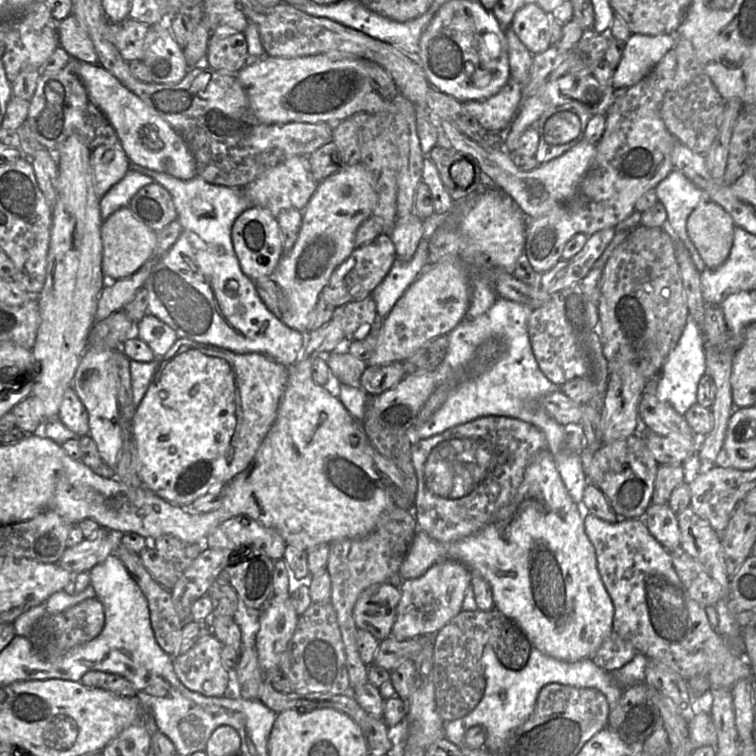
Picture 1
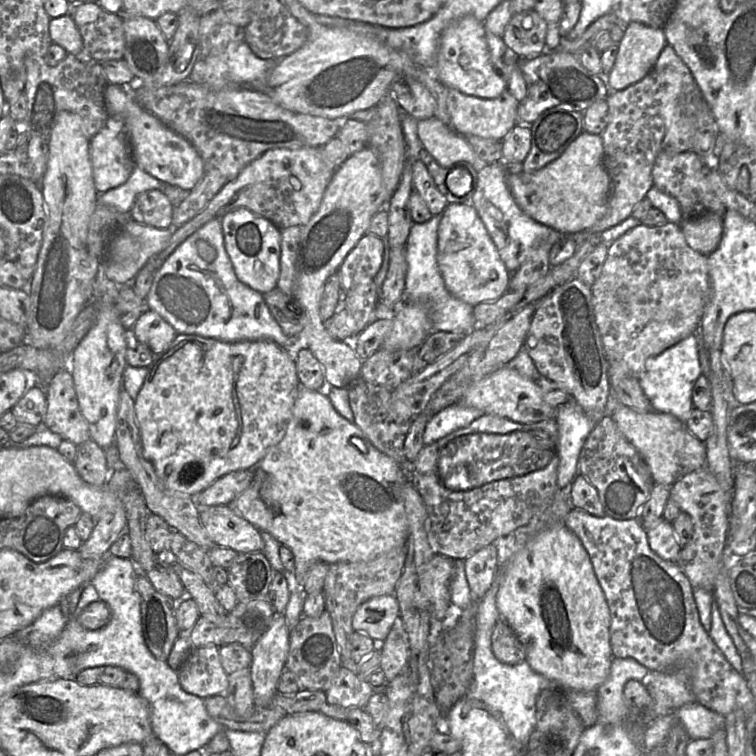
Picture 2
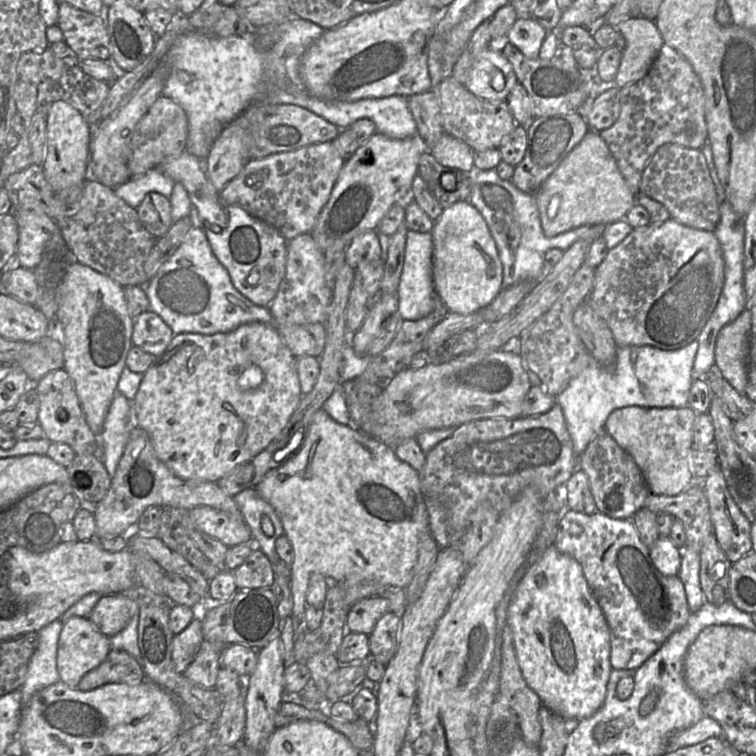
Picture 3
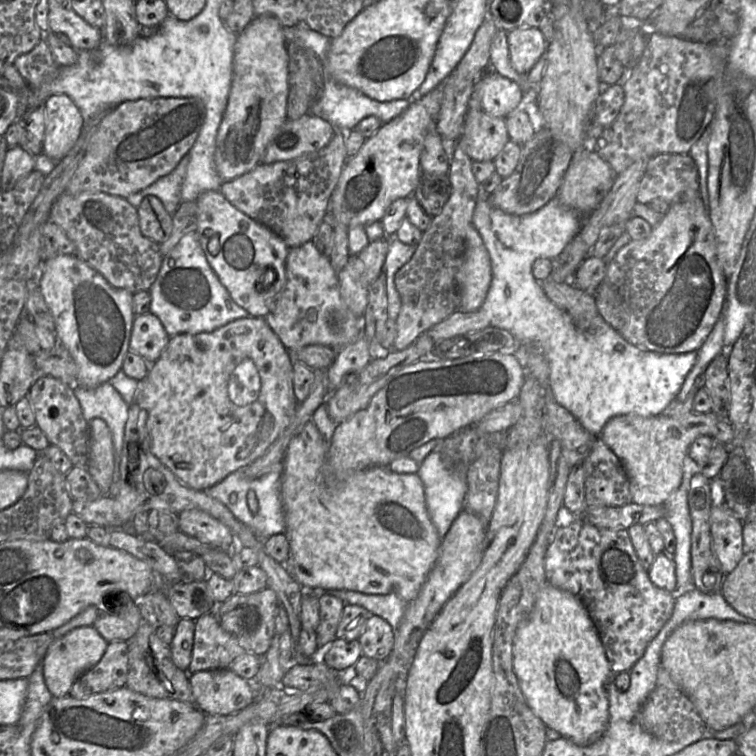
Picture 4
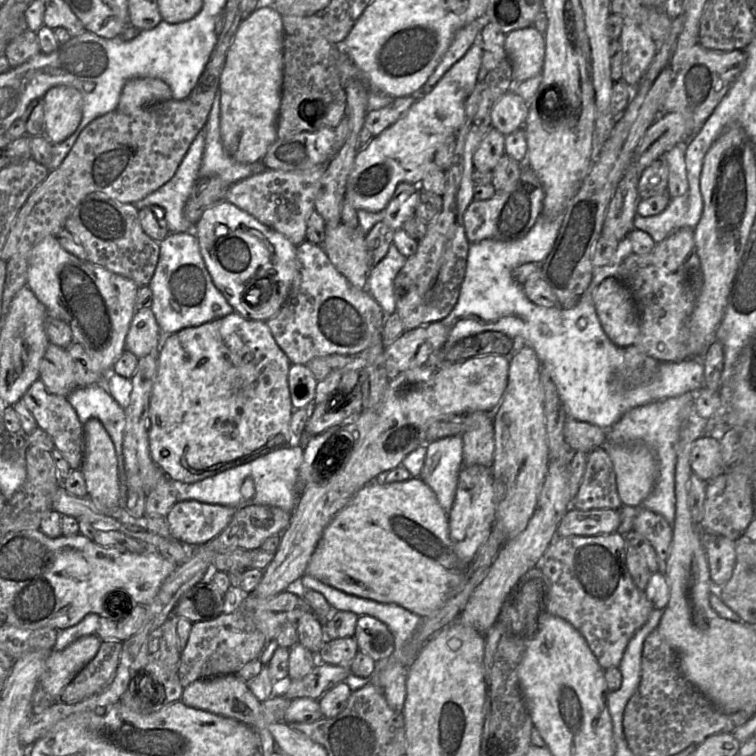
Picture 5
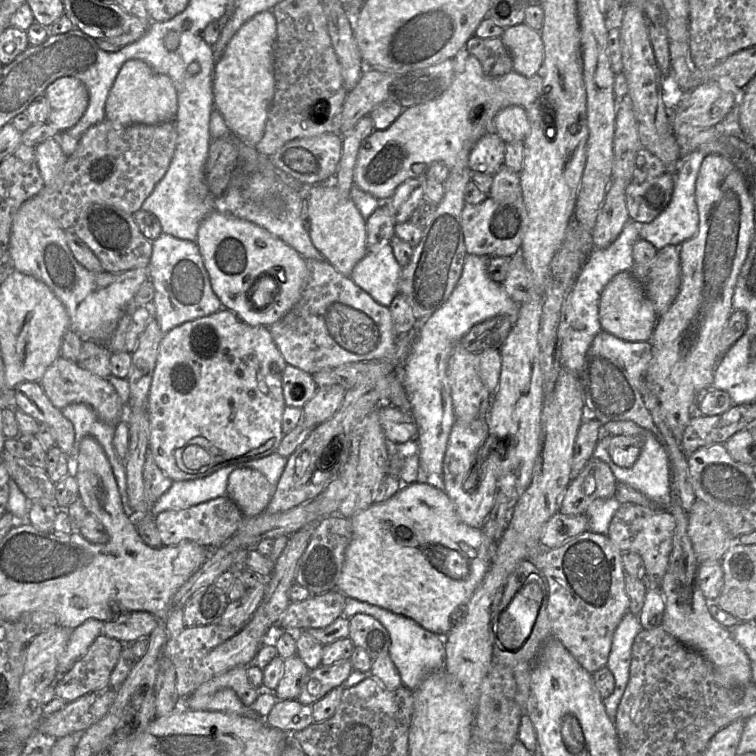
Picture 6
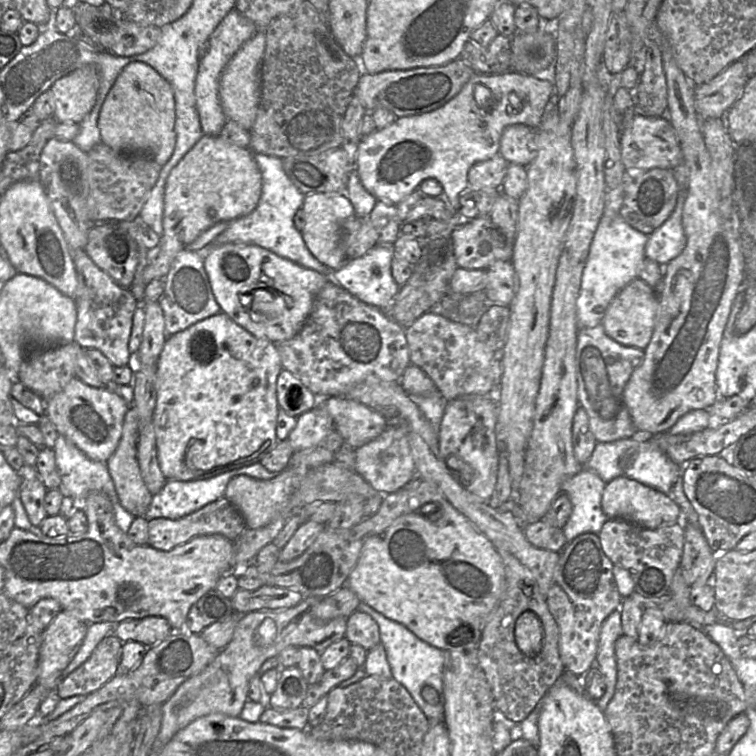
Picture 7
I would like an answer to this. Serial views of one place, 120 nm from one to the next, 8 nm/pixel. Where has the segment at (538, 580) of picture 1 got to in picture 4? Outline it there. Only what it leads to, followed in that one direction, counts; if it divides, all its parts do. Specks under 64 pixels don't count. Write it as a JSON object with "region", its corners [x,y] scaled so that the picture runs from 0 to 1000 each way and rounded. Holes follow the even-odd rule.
{"region":[[[724,771],[714,779],[705,808],[688,825],[683,835],[679,849],[679,884],[685,898],[688,911],[698,934],[704,942],[717,952],[724,963],[738,968],[743,975],[757,980],[766,987],[782,985],[792,979],[800,970],[806,952],[803,906],[810,896],[810,892],[812,890],[810,890],[806,884],[800,860],[790,832],[770,795],[763,788],[751,782],[738,779]]]}

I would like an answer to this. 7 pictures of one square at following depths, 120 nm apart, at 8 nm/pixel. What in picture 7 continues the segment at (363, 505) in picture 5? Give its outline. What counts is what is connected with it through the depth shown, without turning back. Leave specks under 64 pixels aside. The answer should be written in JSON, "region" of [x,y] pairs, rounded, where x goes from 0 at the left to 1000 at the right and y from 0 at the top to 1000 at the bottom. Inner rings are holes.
{"region":[[[590,660],[585,663],[582,671],[574,671],[570,665],[563,664],[561,667],[561,673],[565,672],[562,680],[542,679],[532,681],[507,704],[484,713],[479,722],[472,745],[464,754],[456,774],[475,790],[478,796],[484,798],[511,817],[534,827],[556,847],[575,857],[586,861],[598,860],[599,854],[594,852],[599,852],[599,848],[593,848],[593,843],[597,840],[599,832],[608,833],[612,827],[619,827],[622,829],[626,840],[624,848],[628,852],[634,852],[647,815],[652,808],[667,775],[668,758],[664,738],[651,716],[634,702],[618,684],[604,676]]]}

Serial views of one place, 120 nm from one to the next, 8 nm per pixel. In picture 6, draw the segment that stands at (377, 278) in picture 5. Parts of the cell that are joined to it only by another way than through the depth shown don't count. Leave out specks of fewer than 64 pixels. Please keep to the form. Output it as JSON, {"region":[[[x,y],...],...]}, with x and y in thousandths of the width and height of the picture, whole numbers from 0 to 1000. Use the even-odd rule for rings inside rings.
{"region":[[[515,320],[497,331],[487,331],[484,337],[470,351],[462,366],[496,398],[515,407],[526,388],[530,356]]]}

